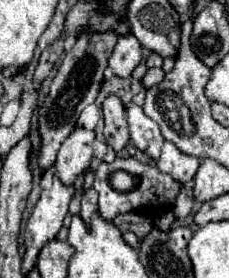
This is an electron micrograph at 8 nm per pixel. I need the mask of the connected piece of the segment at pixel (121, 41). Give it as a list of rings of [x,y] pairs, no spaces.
[[[133,35],[119,37],[115,43],[115,49],[109,57],[109,67],[117,77],[131,77],[131,71],[141,63],[143,53],[141,45]]]

